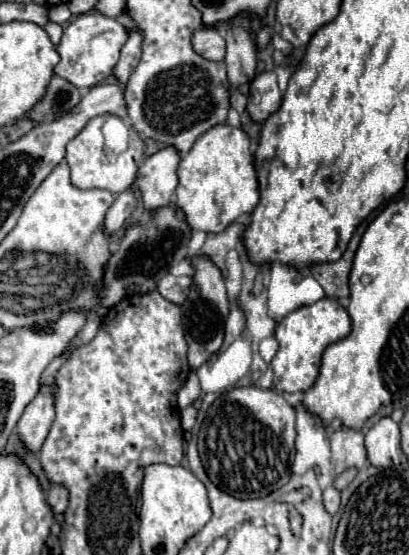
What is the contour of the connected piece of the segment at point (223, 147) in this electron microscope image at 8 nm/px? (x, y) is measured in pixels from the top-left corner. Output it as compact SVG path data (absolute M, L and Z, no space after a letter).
M227 123L211 127L181 159L177 173L177 205L187 215L189 227L195 231L219 233L239 215L251 213L259 203L251 139L241 127L229 127Z

